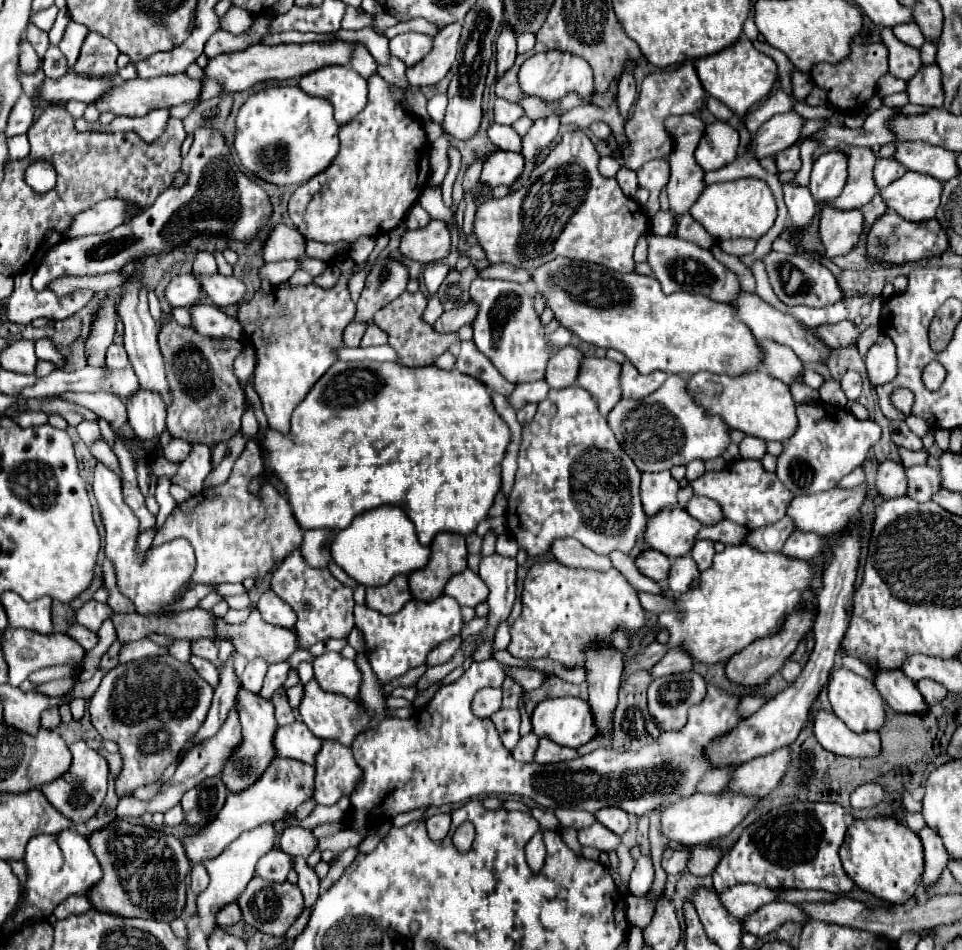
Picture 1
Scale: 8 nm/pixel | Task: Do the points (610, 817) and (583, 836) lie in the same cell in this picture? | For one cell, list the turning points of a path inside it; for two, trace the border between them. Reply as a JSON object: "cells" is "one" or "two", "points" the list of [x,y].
{"cells":"two","points":[[597,821],[620,837]]}

